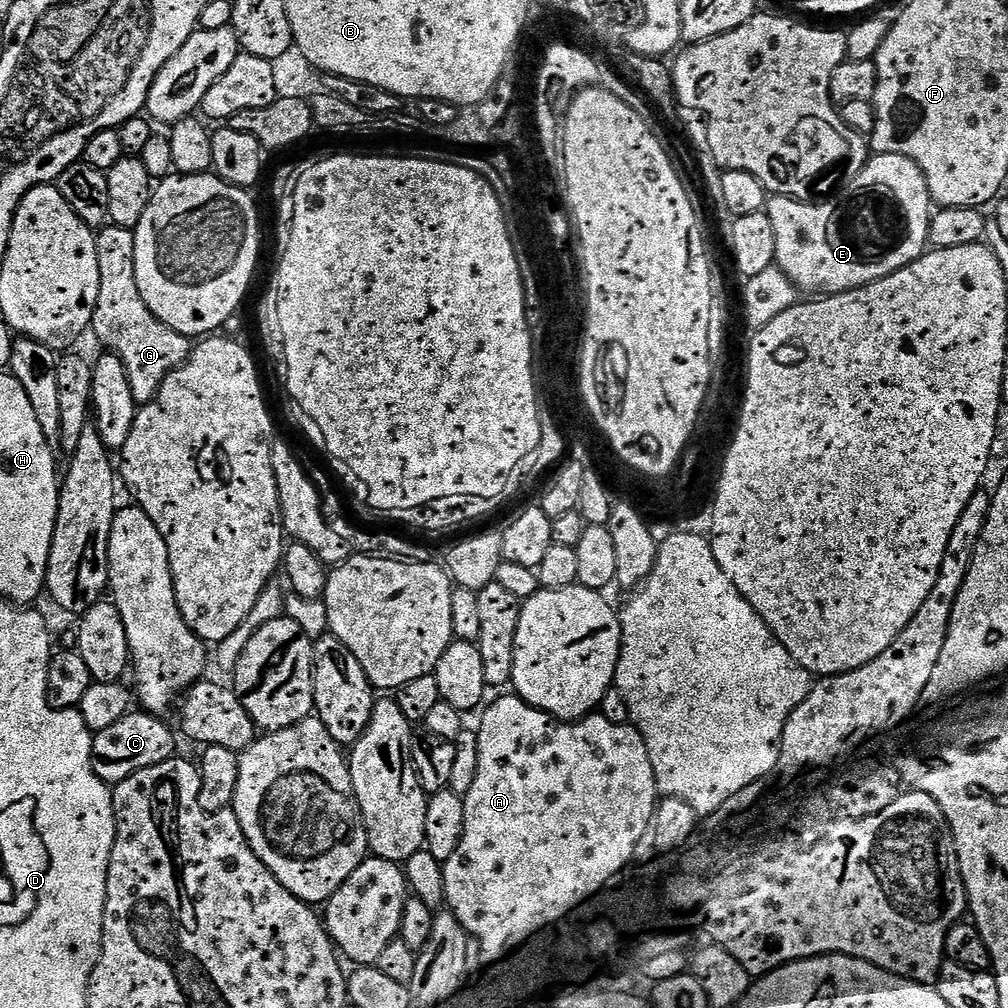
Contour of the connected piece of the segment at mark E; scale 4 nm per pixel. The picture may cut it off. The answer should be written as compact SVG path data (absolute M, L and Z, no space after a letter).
M876 154L869 159L868 165L856 173L856 182L854 187L849 191L846 198L839 202L831 204L807 204L801 200L791 200L788 196L772 196L767 201L766 211L770 222L774 226L774 240L776 242L776 264L785 274L791 278L797 286L797 289L804 288L808 294L823 294L824 296L837 296L840 292L849 292L855 288L861 288L867 284L873 284L876 280L886 278L898 270L902 270L908 264L912 264L918 257L923 256L929 247L928 231L932 225L934 215L934 201L930 190L926 174L920 169L919 165L914 163L910 158L902 154Z

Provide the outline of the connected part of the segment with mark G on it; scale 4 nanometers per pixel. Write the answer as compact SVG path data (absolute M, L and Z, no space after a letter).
M109 226L99 229L96 237L101 268L101 289L98 290L97 306L94 310L91 331L105 344L107 351L117 356L126 366L130 388L137 406L152 401L158 394L165 378L188 361L194 344L189 337L170 330L142 302L138 290L138 278L134 274L134 238L131 228Z

